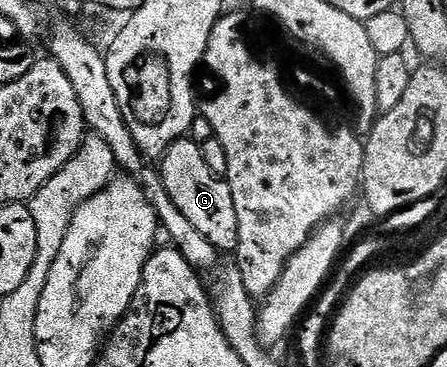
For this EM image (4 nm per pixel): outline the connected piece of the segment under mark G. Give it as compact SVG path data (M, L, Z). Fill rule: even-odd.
M190 136L180 137L163 152L157 168L163 177L165 191L169 191L169 199L177 203L181 215L213 243L213 247L220 251L238 250L239 228L237 227L237 207L233 207L233 195L231 187L226 180L213 171L205 163L202 144L197 140L191 141Z

